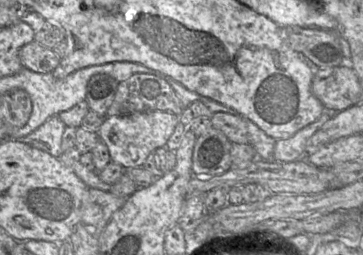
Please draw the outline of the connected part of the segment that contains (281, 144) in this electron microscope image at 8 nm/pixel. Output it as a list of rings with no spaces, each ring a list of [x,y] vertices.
[[[323,113],[316,121],[305,126],[292,137],[277,140],[273,159],[280,162],[293,162],[305,160],[306,146],[311,137],[333,116]]]

